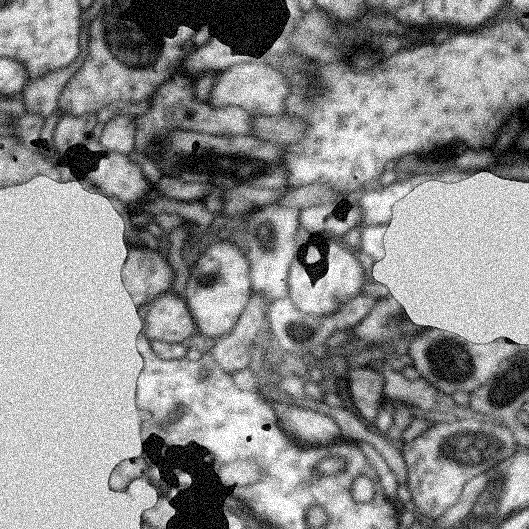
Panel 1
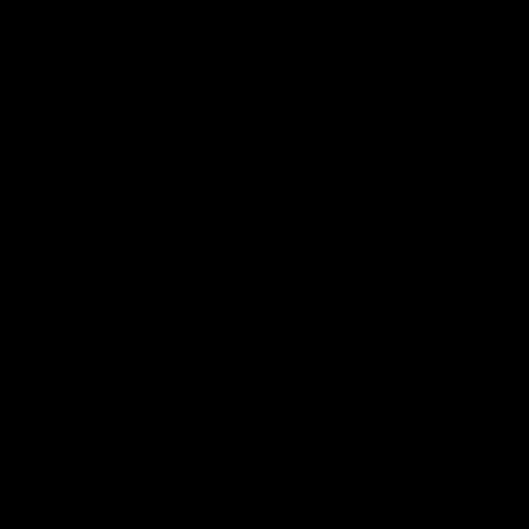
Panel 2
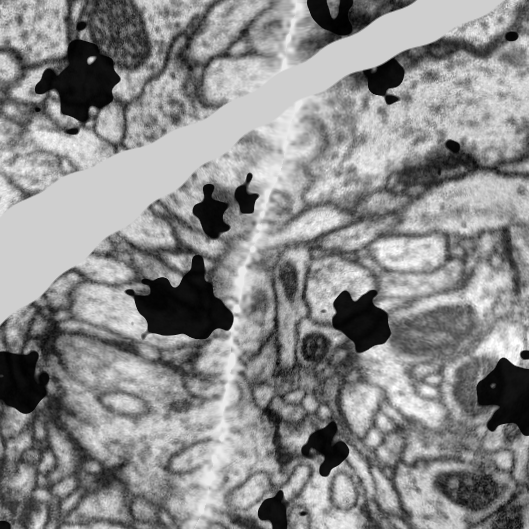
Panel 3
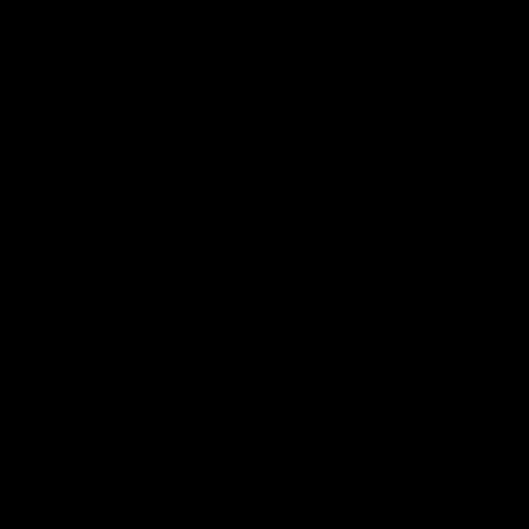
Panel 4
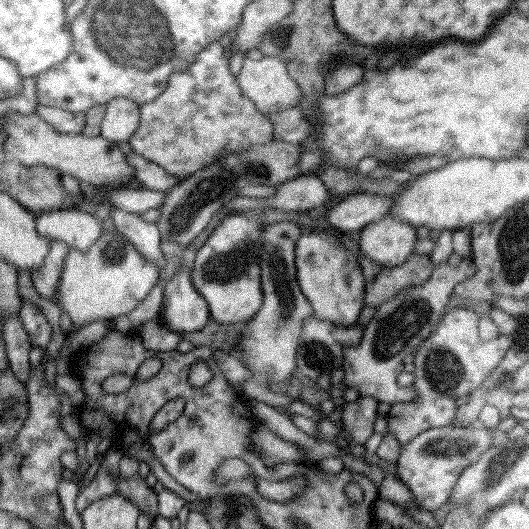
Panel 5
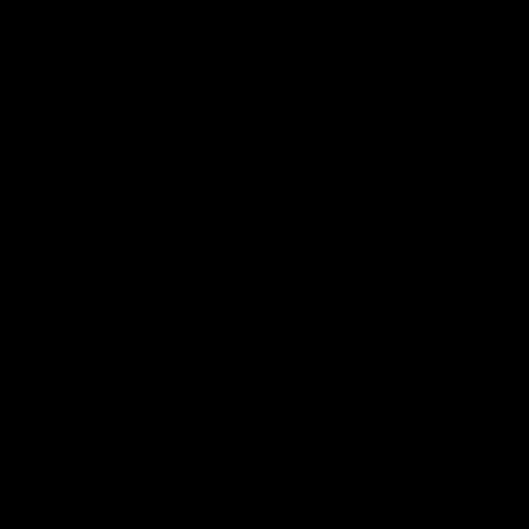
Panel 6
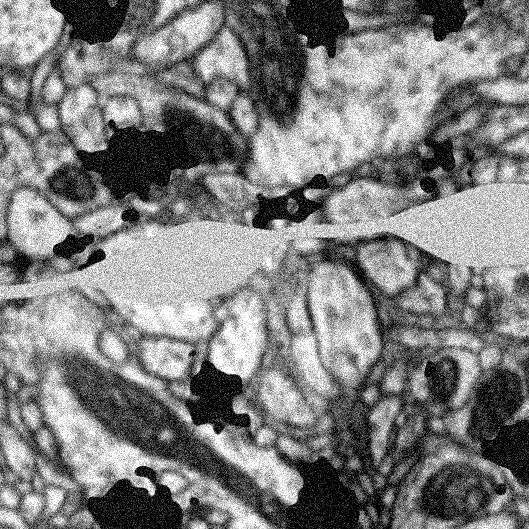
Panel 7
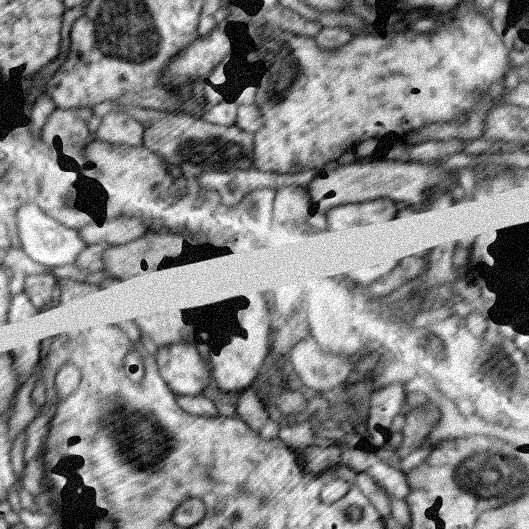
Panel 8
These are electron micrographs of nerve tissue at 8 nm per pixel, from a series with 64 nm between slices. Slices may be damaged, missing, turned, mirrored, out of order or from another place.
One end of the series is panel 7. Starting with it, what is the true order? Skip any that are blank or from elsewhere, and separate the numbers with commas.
7, 8, 1, 3, 5

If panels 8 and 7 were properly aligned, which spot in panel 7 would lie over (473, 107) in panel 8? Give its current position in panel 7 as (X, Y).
(492, 101)

